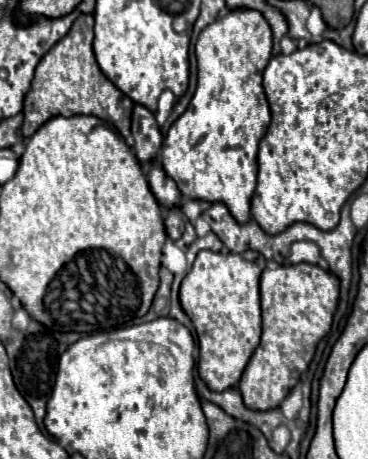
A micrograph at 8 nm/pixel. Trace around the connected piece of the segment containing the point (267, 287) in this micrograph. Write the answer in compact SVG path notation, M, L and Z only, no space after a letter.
M300 262L288 266L266 268L260 278L260 299L262 314L262 334L260 346L254 350L242 378L240 378L240 394L246 408L252 410L272 410L282 404L282 400L290 394L290 390L298 384L300 374L308 368L318 342L328 334L332 326L332 316L338 304L338 278L332 272L322 270L320 266Z

